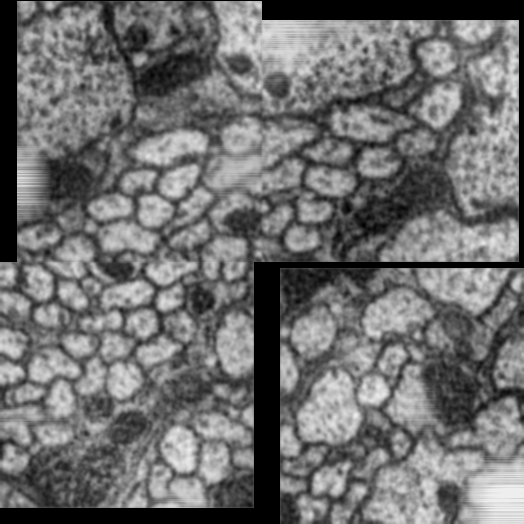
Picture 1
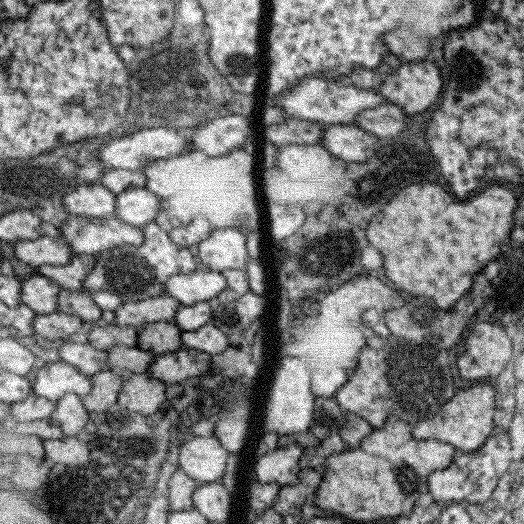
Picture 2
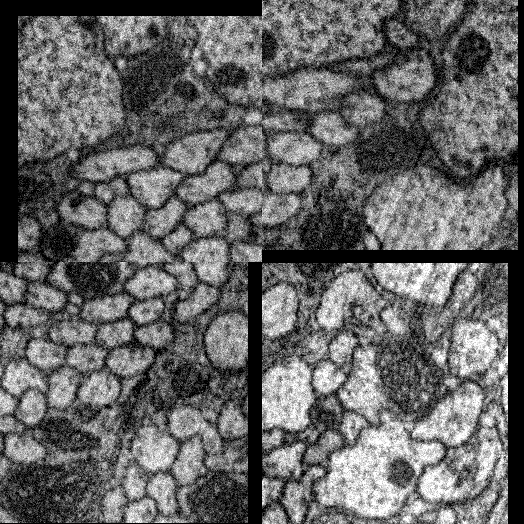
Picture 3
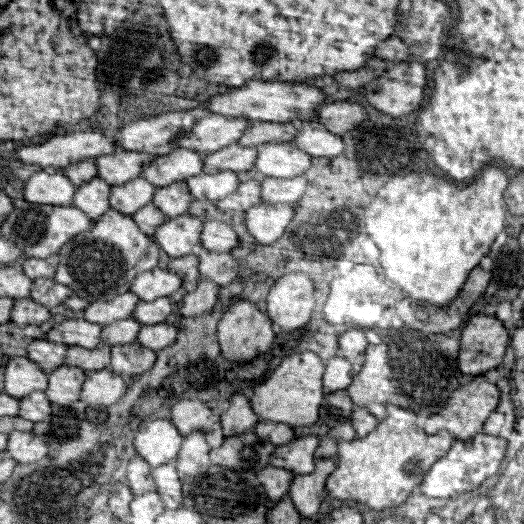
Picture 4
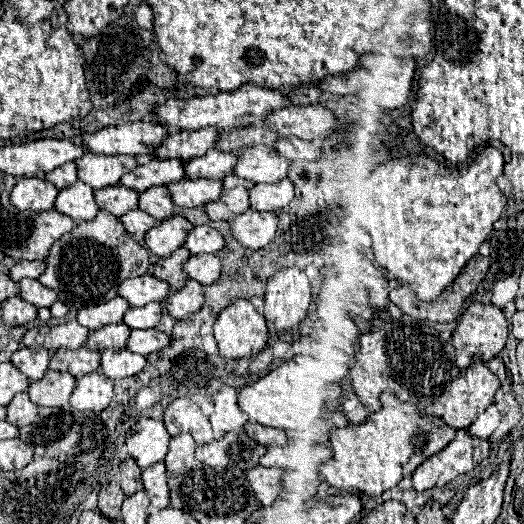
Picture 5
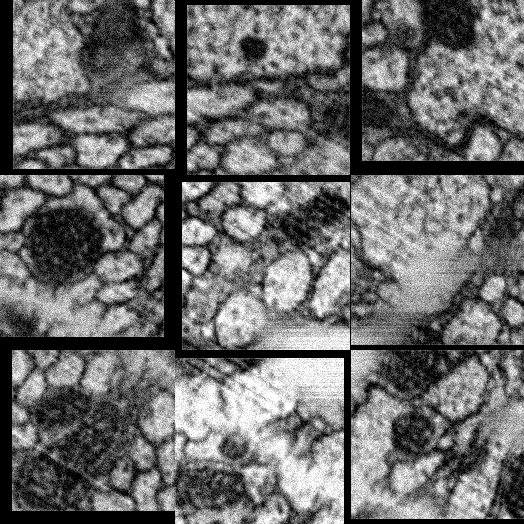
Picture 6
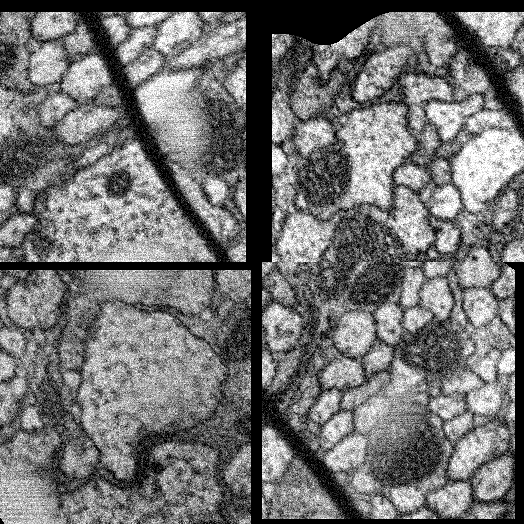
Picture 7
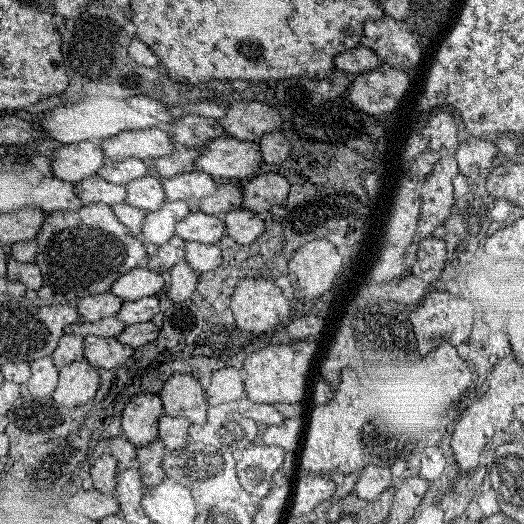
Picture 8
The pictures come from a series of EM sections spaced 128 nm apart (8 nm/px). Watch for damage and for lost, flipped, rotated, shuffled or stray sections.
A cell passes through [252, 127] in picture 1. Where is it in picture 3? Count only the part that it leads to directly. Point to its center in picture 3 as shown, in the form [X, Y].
[191, 155]

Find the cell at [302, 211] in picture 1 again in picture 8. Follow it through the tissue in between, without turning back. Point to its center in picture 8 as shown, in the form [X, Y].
[265, 191]

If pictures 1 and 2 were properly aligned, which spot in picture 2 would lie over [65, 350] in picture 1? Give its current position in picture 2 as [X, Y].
[86, 368]

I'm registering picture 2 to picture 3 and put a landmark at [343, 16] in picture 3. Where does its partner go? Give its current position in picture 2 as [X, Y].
[328, 27]

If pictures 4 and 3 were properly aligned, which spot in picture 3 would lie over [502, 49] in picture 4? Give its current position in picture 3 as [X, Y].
[495, 37]

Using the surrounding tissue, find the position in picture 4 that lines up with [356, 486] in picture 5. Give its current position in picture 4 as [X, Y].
[354, 493]

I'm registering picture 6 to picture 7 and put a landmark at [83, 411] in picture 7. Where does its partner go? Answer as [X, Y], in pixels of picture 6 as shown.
[477, 205]

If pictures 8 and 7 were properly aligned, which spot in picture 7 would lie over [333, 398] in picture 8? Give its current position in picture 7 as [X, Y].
[399, 181]

